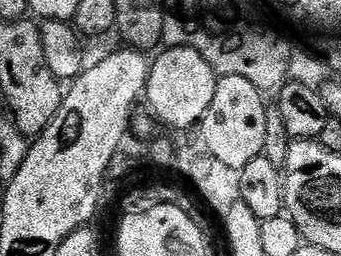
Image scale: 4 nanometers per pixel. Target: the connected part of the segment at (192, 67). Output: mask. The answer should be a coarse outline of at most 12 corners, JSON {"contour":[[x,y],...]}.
{"contour":[[191,46],[150,64],[145,105],[175,131],[197,127],[219,75]]}

